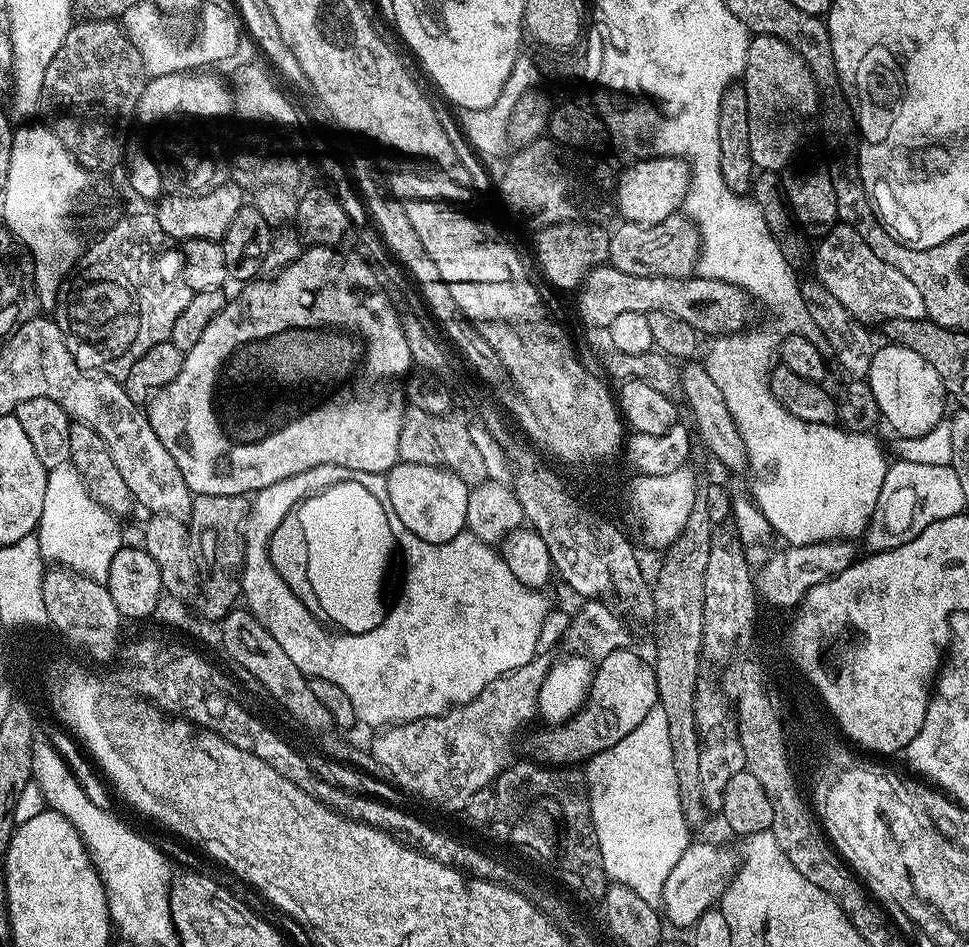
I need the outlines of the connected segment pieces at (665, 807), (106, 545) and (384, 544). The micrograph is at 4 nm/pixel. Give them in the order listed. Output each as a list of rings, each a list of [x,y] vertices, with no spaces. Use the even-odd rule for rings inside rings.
[[[658,706],[614,746],[602,750],[586,764],[590,814],[601,847],[602,866],[609,881],[625,884],[645,898],[663,893],[666,874],[678,866],[678,858],[688,849],[690,825],[684,820],[680,805],[680,783],[674,774],[674,754],[670,750],[670,726],[666,714]]]
[[[70,462],[54,466],[46,482],[46,502],[38,525],[40,555],[45,561],[61,560],[65,569],[80,572],[99,582],[107,581],[110,562],[122,547],[117,517],[88,490],[80,471]]]
[[[350,479],[344,486],[338,486],[324,494],[322,498],[312,500],[306,510],[302,510],[302,524],[308,536],[310,546],[310,578],[324,604],[324,608],[346,628],[352,631],[374,630],[386,615],[384,604],[384,586],[386,576],[394,556],[395,540],[390,533],[389,520],[382,511],[381,503],[366,487]]]

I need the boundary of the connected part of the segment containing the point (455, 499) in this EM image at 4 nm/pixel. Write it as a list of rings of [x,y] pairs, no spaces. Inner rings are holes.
[[[397,462],[386,474],[386,491],[390,494],[390,503],[394,506],[394,514],[406,525],[406,530],[418,538],[431,544],[445,544],[459,536],[466,528],[466,506],[468,505],[469,485],[458,478],[451,467],[440,468],[436,464],[406,464]]]

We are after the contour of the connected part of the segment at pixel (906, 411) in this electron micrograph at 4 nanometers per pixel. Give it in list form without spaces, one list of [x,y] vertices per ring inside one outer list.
[[[891,342],[885,345],[877,347],[866,377],[880,408],[881,417],[886,418],[897,437],[912,439],[924,436],[945,419],[948,395],[942,380],[930,362],[918,352]]]

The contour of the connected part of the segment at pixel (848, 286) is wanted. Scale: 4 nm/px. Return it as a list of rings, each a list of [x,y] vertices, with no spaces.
[[[837,223],[828,233],[825,233],[819,241],[819,248],[814,252],[814,264],[816,260],[817,281],[823,285],[827,292],[836,300],[844,311],[854,317],[859,323],[871,324],[870,322],[883,323],[890,319],[922,319],[927,317],[925,302],[919,289],[914,282],[907,278],[897,267],[889,266],[882,258],[874,254],[874,250],[863,241],[849,224]]]

